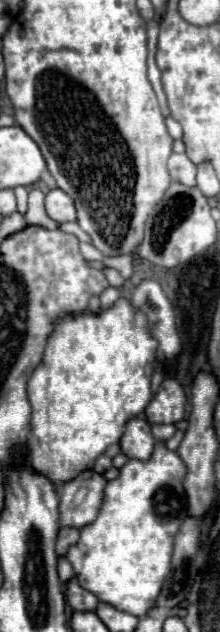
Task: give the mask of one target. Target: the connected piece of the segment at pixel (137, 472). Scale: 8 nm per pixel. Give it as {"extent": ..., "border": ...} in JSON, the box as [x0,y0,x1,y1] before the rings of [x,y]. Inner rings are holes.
{"extent":[66,442,188,616],"border":[[[162,442],[156,444],[150,460],[128,460],[124,464],[124,468],[120,470],[120,478],[108,482],[104,502],[96,520],[80,530],[80,542],[66,554],[82,588],[92,592],[100,602],[106,602],[122,612],[130,612],[132,616],[144,616],[150,612],[170,570],[174,536],[182,520],[188,516],[186,492],[182,486],[184,476],[186,466],[182,464],[180,456],[168,450]]]}

